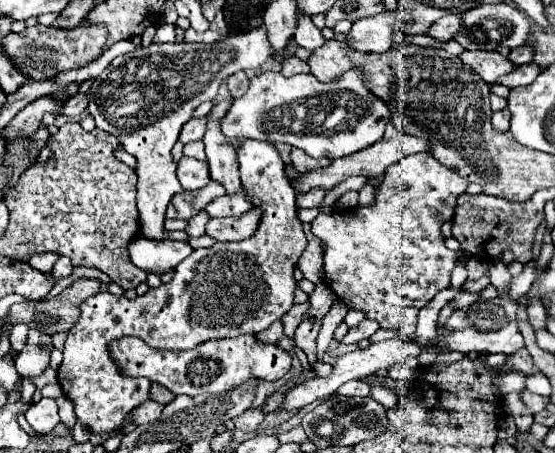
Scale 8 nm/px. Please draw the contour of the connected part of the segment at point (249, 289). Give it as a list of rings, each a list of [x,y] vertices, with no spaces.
[[[242,141],[240,149],[236,151],[242,187],[246,195],[250,195],[252,205],[262,211],[262,219],[258,229],[252,237],[236,243],[214,243],[212,247],[199,248],[192,251],[178,267],[174,269],[174,279],[166,285],[156,289],[148,289],[144,295],[136,299],[126,299],[124,295],[116,297],[112,293],[98,293],[86,299],[80,305],[78,323],[68,331],[66,347],[64,347],[64,361],[58,369],[58,383],[62,385],[64,395],[74,405],[74,415],[80,425],[84,425],[90,433],[102,435],[116,431],[126,415],[140,403],[150,399],[150,379],[132,379],[120,375],[116,365],[108,355],[108,343],[112,339],[122,339],[124,335],[134,335],[144,339],[150,347],[156,349],[194,349],[202,341],[208,339],[224,339],[224,337],[238,337],[238,335],[256,335],[268,329],[274,321],[278,321],[292,305],[294,305],[294,289],[298,287],[292,273],[296,269],[296,261],[306,247],[306,235],[302,231],[302,223],[296,215],[296,195],[290,187],[290,181],[284,173],[284,161],[280,159],[278,151],[268,141]]]

